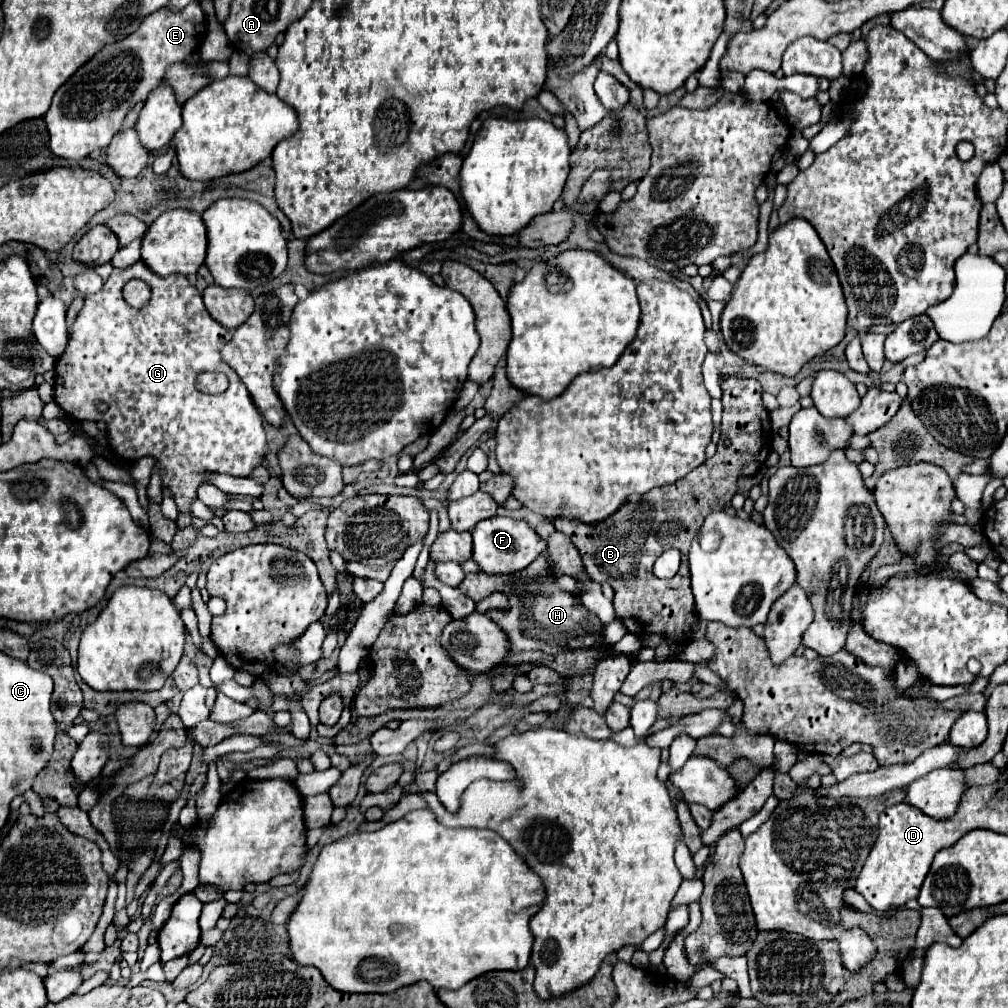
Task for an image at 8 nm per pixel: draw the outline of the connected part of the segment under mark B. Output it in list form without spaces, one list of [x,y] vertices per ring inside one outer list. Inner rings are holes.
[[[722,379],[722,435],[714,459],[702,463],[678,483],[652,489],[640,503],[624,503],[614,515],[598,523],[578,523],[556,519],[554,527],[568,535],[578,547],[588,577],[596,583],[610,583],[614,589],[616,617],[638,637],[662,633],[678,643],[690,641],[690,631],[698,621],[690,591],[688,549],[702,521],[712,511],[722,511],[736,493],[740,475],[756,475],[772,449],[770,415],[762,405],[762,385],[756,379]],[[666,549],[680,549],[682,563],[672,579],[658,579],[652,573],[654,561]]]

